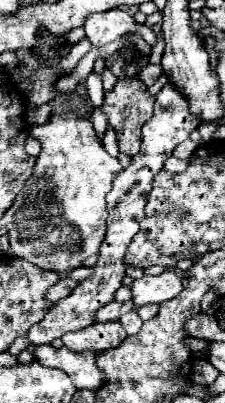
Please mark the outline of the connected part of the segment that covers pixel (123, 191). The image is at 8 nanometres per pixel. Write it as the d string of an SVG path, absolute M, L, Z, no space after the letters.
M166 83L162 91L156 95L156 105L154 105L154 117L142 127L142 147L140 153L132 157L132 163L116 177L112 191L106 195L108 203L108 219L106 219L106 237L104 243L100 245L100 259L94 265L92 277L82 281L72 295L66 299L60 299L48 315L28 331L26 339L30 341L32 347L38 347L42 343L52 343L54 339L60 339L68 331L80 331L88 325L94 323L94 313L100 309L104 303L110 303L114 299L116 289L122 285L124 277L124 253L126 247L130 245L132 237L138 233L138 223L144 219L144 205L152 189L152 179L154 175L164 167L164 161L172 155L174 147L180 145L190 137L190 133L198 127L197 116L189 111L189 104L180 91L172 91L172 83Z

